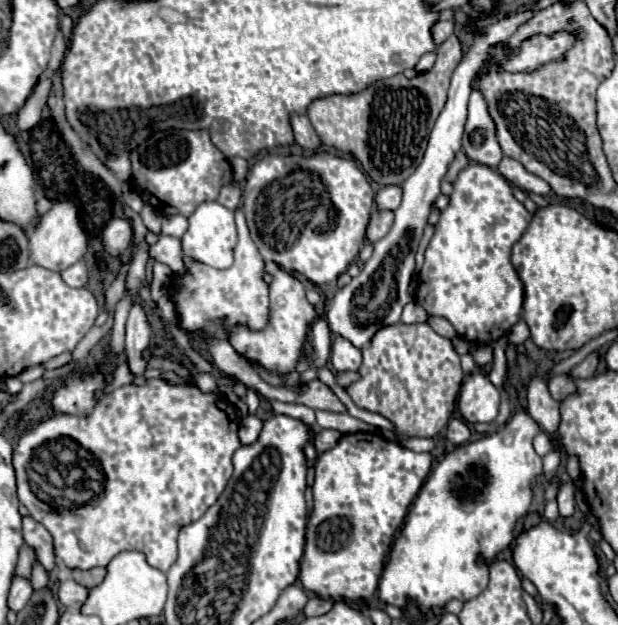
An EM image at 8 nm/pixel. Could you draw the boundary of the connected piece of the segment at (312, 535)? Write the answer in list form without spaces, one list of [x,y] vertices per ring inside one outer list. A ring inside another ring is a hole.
[[[372,432],[346,434],[332,450],[320,454],[312,486],[314,512],[308,520],[306,548],[300,562],[304,590],[344,600],[370,598],[376,592],[386,550],[430,468],[432,456],[428,452],[414,452]],[[330,534],[332,544],[326,548],[324,540]]]

